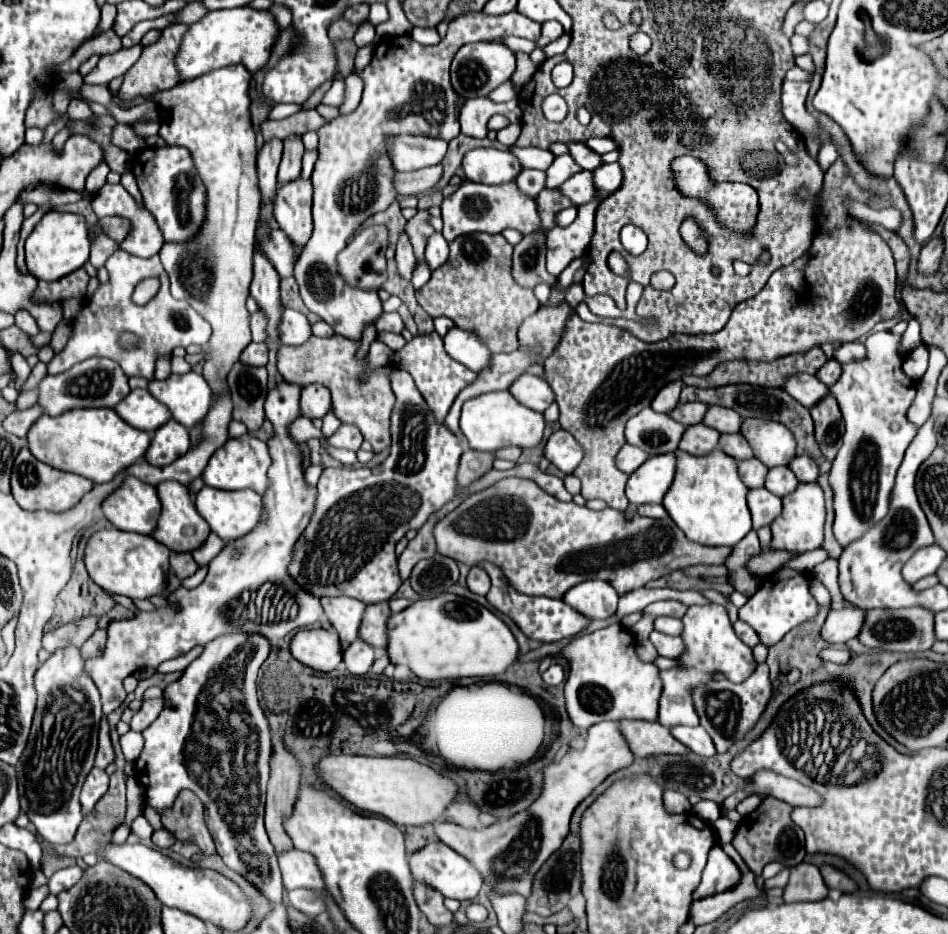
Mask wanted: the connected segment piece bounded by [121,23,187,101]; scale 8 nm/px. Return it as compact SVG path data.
M177 23L177 25L171 25L167 29L161 31L161 37L159 41L147 45L139 57L139 61L125 73L125 81L121 85L121 99L127 101L127 99L133 99L137 95L151 95L155 91L163 91L163 89L171 89L175 83L179 83L177 79L177 69L173 65L173 57L179 49L179 43L181 43L181 37L183 33L187 31L187 25L183 23Z

